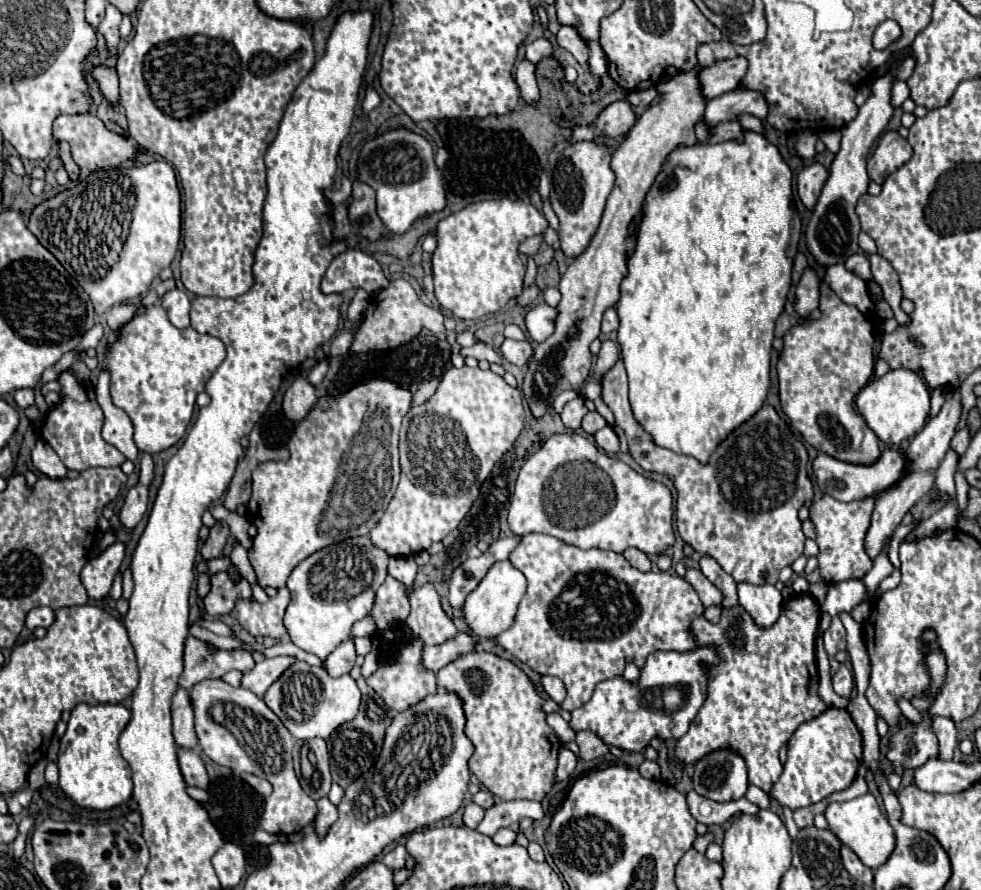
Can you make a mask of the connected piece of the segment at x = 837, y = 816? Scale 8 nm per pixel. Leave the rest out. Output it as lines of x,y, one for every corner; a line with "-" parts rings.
866,793
866,795
860,795
852,801
832,803
826,807
824,815
826,815
826,821
830,825
830,831
840,839
840,843
848,845
860,857
860,861
864,865
868,865
870,869
884,865
888,861
888,857
892,855
894,845
896,845
896,835
894,835
894,829
888,823
888,819
878,809
874,795

